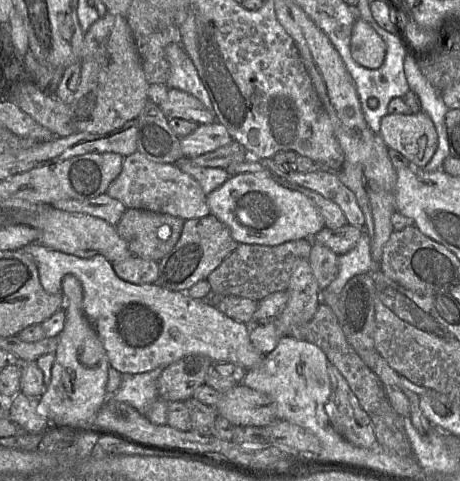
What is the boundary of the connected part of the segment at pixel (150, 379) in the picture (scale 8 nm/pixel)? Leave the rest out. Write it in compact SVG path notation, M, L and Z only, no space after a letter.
M164 368L138 374L121 374L119 388L109 395L109 400L130 404L142 415L158 397L156 382Z

